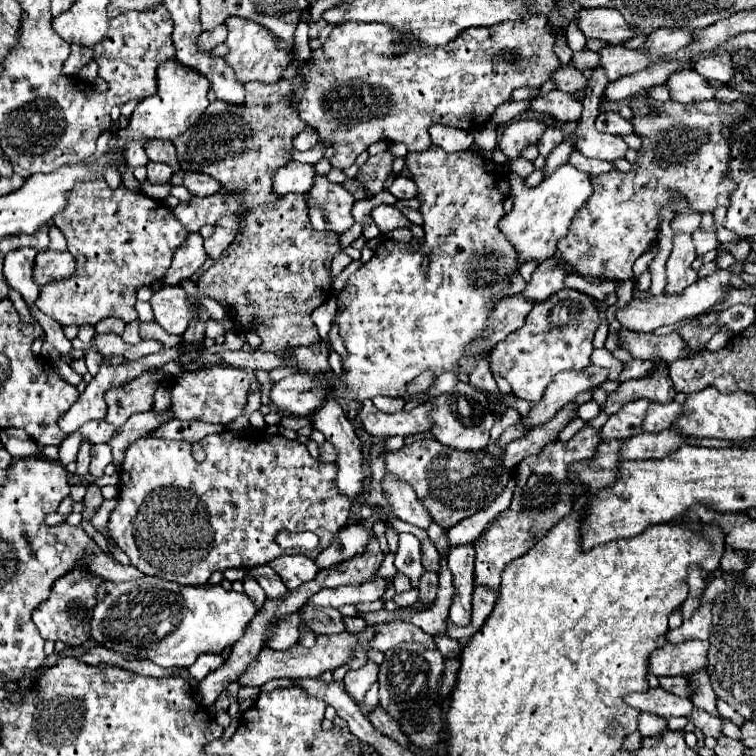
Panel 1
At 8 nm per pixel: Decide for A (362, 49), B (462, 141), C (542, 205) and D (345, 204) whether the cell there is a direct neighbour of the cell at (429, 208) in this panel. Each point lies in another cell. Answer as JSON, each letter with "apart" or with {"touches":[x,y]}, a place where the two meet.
{"A":{"touches":[421,150]},"B":{"touches":[448,152]},"C":{"touches":[508,239]},"D":"apart"}

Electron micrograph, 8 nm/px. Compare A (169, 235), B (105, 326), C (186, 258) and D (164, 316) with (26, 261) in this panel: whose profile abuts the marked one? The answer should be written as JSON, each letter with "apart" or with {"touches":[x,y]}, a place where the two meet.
{"A":{"touches":[38,295]},"B":"apart","C":"apart","D":"apart"}

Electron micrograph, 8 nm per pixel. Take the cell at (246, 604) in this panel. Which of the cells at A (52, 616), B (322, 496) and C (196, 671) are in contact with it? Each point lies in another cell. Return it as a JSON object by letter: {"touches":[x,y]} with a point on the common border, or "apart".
{"A":{"touches":[94,609]},"B":{"touches":[175,582]},"C":{"touches":[201,654]}}

